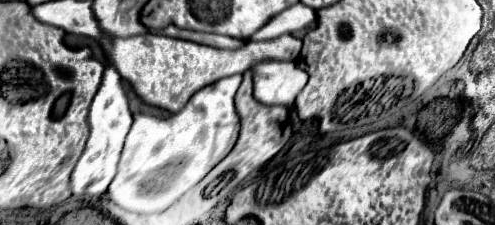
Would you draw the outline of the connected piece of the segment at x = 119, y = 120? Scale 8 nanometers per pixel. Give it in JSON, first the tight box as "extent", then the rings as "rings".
{"extent":[71,64,133,198],"rings":[[[107,64],[101,88],[91,104],[91,110],[89,110],[91,136],[89,136],[87,146],[85,146],[85,150],[71,174],[73,196],[97,196],[99,198],[105,194],[107,186],[111,184],[111,180],[115,176],[119,154],[123,148],[123,140],[131,128],[131,122],[133,122],[133,116],[129,112],[129,102],[127,102],[125,90],[121,88],[121,76],[111,64]]]}

